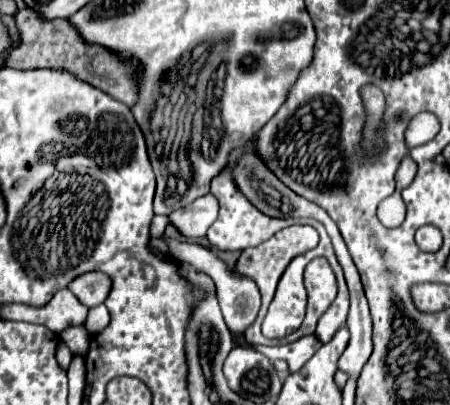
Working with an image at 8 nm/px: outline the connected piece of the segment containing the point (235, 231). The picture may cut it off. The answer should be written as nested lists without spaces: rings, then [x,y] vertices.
[[[230,175],[216,177],[212,181],[212,193],[220,201],[220,215],[212,223],[212,227],[208,229],[208,241],[216,249],[242,251],[242,249],[260,245],[260,243],[267,241],[278,231],[284,229],[284,227],[296,223],[296,221],[284,221],[282,218],[271,218],[258,211],[258,209],[254,209],[252,205],[248,205],[248,199],[244,199],[244,195],[240,195],[240,191],[236,191],[236,185],[232,183]]]

